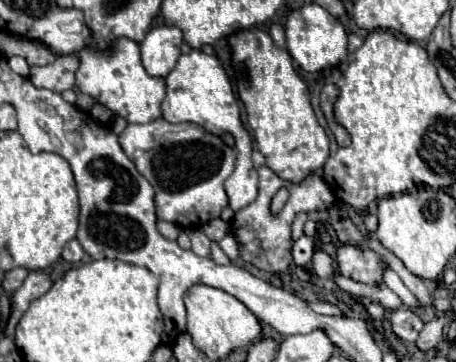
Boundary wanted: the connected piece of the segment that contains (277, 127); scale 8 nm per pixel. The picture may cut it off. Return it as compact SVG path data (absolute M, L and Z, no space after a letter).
M242 30L230 36L232 46L232 66L238 76L238 98L244 104L247 113L247 123L252 133L255 147L264 154L266 166L288 182L302 182L308 174L318 172L328 160L328 136L320 128L312 106L308 88L302 78L292 68L292 58L284 48L278 48L268 32L264 30Z

